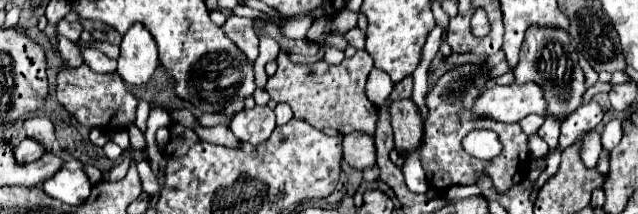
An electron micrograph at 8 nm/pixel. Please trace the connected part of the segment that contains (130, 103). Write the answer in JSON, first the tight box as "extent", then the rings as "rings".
{"extent":[58,64,138,132],"rings":[[[86,64],[78,66],[78,68],[64,68],[58,74],[58,102],[78,118],[80,124],[92,128],[106,128],[106,132],[116,132],[126,128],[128,122],[134,122],[136,118],[136,104],[138,98],[134,94],[130,94],[124,88],[122,78],[114,72],[114,74],[98,74],[92,72]]]}

